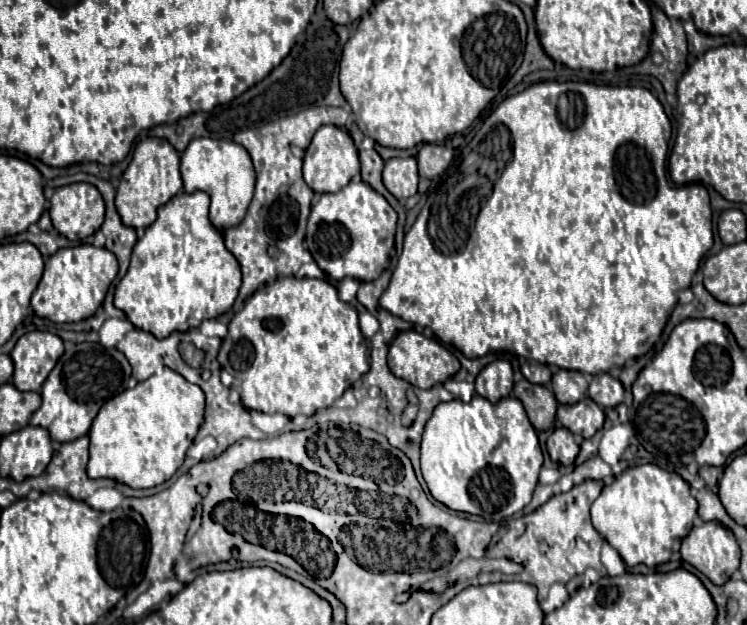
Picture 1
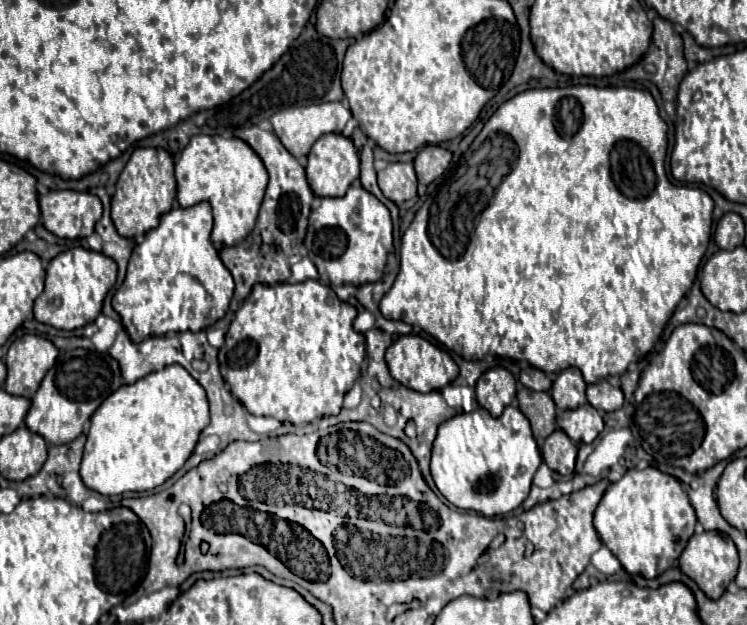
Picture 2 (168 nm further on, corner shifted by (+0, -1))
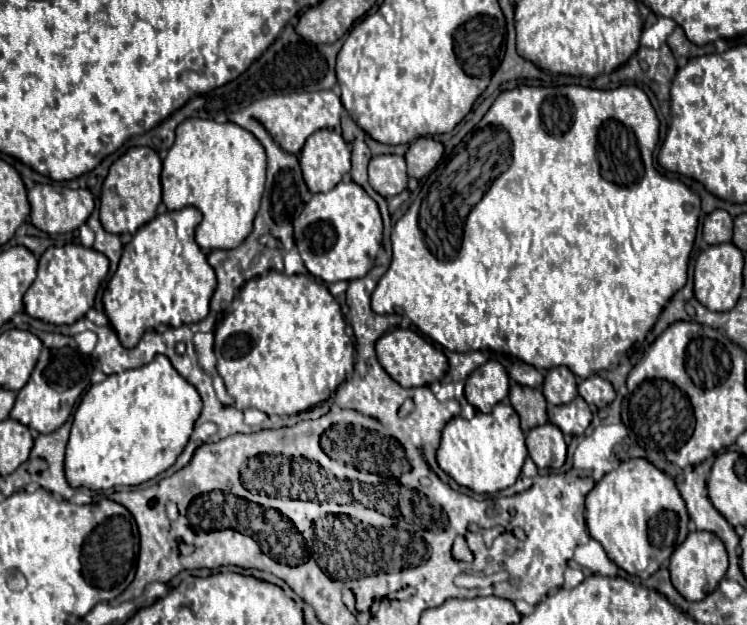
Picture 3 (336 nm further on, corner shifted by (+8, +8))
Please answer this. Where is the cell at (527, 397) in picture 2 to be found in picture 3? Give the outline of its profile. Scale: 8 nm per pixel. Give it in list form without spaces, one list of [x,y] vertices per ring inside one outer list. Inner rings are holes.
[[[511,383],[509,401],[511,401],[513,409],[519,413],[521,429],[525,433],[533,427],[547,423],[547,401],[545,401],[541,389]]]

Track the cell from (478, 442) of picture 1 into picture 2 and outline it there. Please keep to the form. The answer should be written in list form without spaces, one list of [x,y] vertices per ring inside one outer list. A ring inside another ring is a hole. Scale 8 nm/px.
[[[507,406],[499,418],[479,408],[441,424],[433,442],[431,474],[439,492],[457,508],[497,516],[515,510],[527,498],[541,460],[529,420],[517,408]]]

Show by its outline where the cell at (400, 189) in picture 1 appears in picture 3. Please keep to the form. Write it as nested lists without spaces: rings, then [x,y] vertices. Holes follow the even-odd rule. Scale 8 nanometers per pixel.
[[[399,155],[373,157],[369,163],[369,183],[383,197],[399,195],[407,187],[405,159]]]

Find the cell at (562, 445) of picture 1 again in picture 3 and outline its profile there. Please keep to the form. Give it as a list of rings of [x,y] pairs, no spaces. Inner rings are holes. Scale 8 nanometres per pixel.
[[[553,423],[533,427],[527,435],[527,449],[529,457],[541,469],[559,469],[567,458],[564,435]]]

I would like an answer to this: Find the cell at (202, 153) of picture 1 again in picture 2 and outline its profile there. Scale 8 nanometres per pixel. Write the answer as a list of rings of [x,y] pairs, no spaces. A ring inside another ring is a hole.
[[[217,134],[193,136],[183,148],[179,160],[175,162],[175,178],[177,202],[181,208],[189,208],[199,202],[211,204],[215,218],[211,242],[217,248],[235,246],[251,234],[257,222],[259,206],[263,202],[269,176],[263,160],[247,142],[239,138],[223,138]]]

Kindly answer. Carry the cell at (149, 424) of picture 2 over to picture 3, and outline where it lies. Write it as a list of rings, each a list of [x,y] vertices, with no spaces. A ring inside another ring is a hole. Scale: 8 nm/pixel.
[[[157,355],[151,365],[109,375],[105,381],[93,385],[83,395],[73,415],[71,437],[65,455],[65,475],[69,485],[99,491],[119,485],[139,485],[157,477],[159,473],[169,469],[179,457],[179,453],[185,449],[199,413],[201,397],[197,389],[185,377],[181,377],[171,365],[171,361],[163,355]]]

